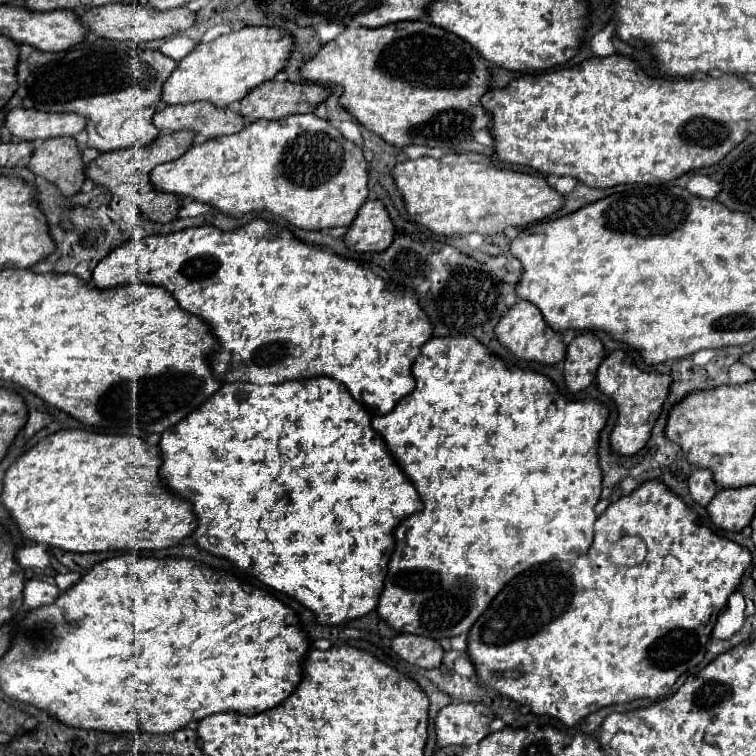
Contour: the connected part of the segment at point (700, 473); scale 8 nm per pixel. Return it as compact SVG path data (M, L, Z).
M696 470L688 478L688 488L690 488L690 494L692 494L694 502L700 504L700 506L706 506L718 490L714 480L712 480L712 474L708 470Z

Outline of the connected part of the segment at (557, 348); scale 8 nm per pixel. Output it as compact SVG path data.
M516 302L506 314L504 318L496 324L494 334L498 338L498 342L508 348L518 360L526 360L526 362L540 362L540 364L556 364L564 358L564 344L562 344L562 334L552 332L542 316L542 312L530 304L530 302Z

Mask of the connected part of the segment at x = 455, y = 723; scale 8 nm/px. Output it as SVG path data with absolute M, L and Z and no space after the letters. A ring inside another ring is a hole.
M448 704L436 716L436 746L472 746L488 734L488 722L494 718L492 710L484 704Z

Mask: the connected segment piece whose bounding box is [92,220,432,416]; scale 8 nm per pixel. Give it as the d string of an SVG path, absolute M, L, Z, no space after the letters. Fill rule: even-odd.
M254 220L248 226L238 228L234 232L222 232L214 226L200 226L200 228L186 228L186 230L174 232L174 234L158 234L158 236L142 238L142 240L130 240L130 242L122 244L120 248L114 248L94 268L92 280L94 280L96 288L100 288L100 290L116 288L122 284L134 284L134 282L154 284L154 286L166 288L176 298L180 308L202 318L210 326L210 332L216 336L220 348L210 356L210 370L212 370L214 378L222 384L228 382L228 374L230 374L230 382L242 380L242 382L252 382L252 384L280 384L286 380L304 380L304 378L314 378L314 376L328 376L328 378L342 382L348 388L348 392L352 394L352 398L358 404L362 404L368 412L374 412L374 416L392 412L394 406L398 404L398 400L414 390L414 378L412 378L410 368L412 368L414 358L420 354L420 346L432 336L430 320L420 310L416 292L392 290L388 274L380 266L374 266L372 262L361 261L360 263L357 260L340 258L322 246L304 244L304 242L296 240L288 228L284 228L280 224L266 222L266 220Z

